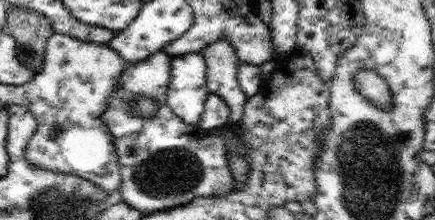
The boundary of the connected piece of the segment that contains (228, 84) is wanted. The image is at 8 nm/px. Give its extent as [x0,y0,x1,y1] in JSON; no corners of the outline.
[201,38,248,123]

